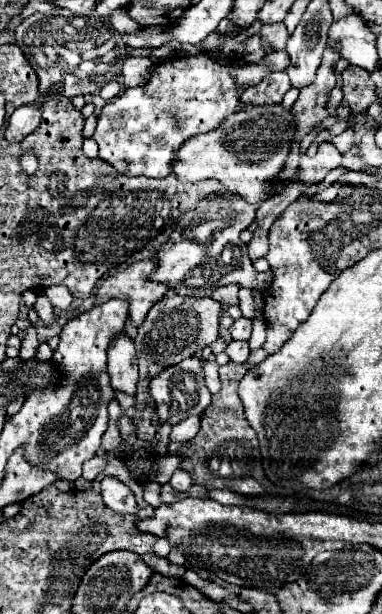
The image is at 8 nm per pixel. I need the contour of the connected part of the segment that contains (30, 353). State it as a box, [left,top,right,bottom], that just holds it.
[19,326,39,360]

